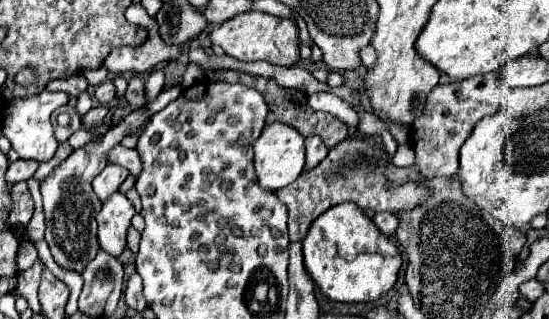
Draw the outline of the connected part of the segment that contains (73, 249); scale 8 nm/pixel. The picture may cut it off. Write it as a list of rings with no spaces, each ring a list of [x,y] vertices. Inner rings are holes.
[[[173,84],[169,88],[163,88],[159,92],[159,96],[153,102],[147,102],[147,106],[143,110],[131,112],[125,122],[121,122],[119,126],[113,126],[107,130],[107,134],[103,136],[101,142],[89,142],[85,148],[75,150],[67,160],[63,160],[63,164],[41,184],[41,194],[43,194],[43,212],[45,212],[45,240],[51,248],[51,254],[55,258],[55,262],[63,268],[63,270],[75,270],[75,272],[83,272],[85,266],[97,256],[99,252],[99,242],[97,242],[97,222],[95,216],[101,210],[101,200],[95,196],[91,182],[93,178],[107,166],[107,152],[117,146],[123,136],[133,134],[135,130],[139,130],[155,112],[163,110],[169,102],[173,102],[179,94],[181,94],[181,84]]]

